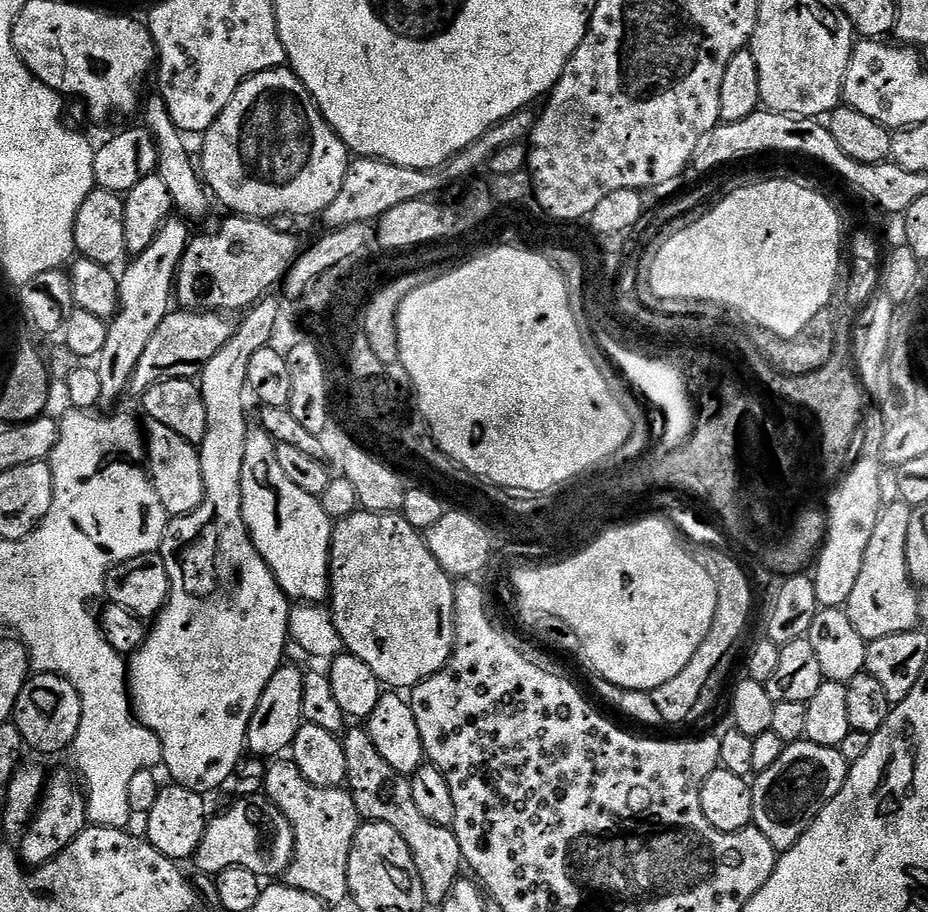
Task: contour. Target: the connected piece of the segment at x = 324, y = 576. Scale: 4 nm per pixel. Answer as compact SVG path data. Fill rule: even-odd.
M253 425L248 430L246 442L246 458L242 466L242 510L244 521L248 527L257 550L270 566L280 588L287 594L289 601L305 600L308 606L320 606L329 599L332 578L332 530L334 521L328 517L326 510L320 505L317 497L306 494L299 486L294 486L290 478L286 478L286 470L278 463L276 441L268 435L261 425Z

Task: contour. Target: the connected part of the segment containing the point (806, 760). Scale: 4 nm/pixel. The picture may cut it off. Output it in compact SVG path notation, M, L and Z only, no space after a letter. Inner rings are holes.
M803 738L785 747L783 754L769 769L759 773L752 784L752 797L754 798L754 814L752 824L775 846L777 853L788 852L810 830L810 826L822 814L827 804L838 795L842 786L848 780L848 761L842 758L839 748L818 746L814 742Z

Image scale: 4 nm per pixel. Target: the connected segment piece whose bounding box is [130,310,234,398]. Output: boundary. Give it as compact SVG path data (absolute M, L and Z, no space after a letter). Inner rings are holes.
M172 310L168 317L158 326L154 338L150 338L150 346L146 346L146 354L138 362L138 366L130 381L130 392L136 398L158 382L171 380L191 380L199 377L201 370L232 340L234 324L227 315L219 312L202 312L199 310Z

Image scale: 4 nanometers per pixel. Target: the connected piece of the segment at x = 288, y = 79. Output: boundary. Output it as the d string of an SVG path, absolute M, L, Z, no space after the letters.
M281 66L271 72L251 76L236 91L222 114L203 133L204 157L198 160L203 179L216 196L237 216L281 218L292 215L319 217L340 197L350 175L350 153L340 135L328 125L315 100L295 72Z

